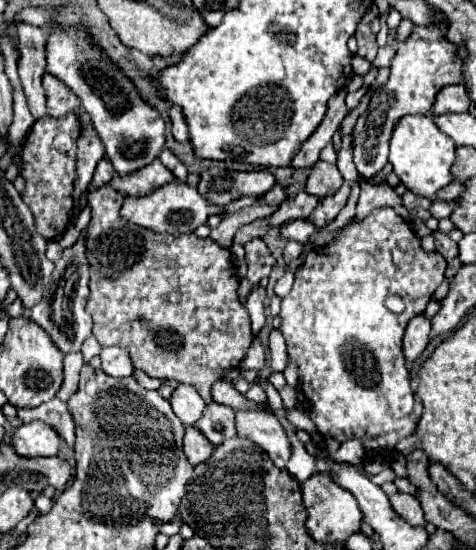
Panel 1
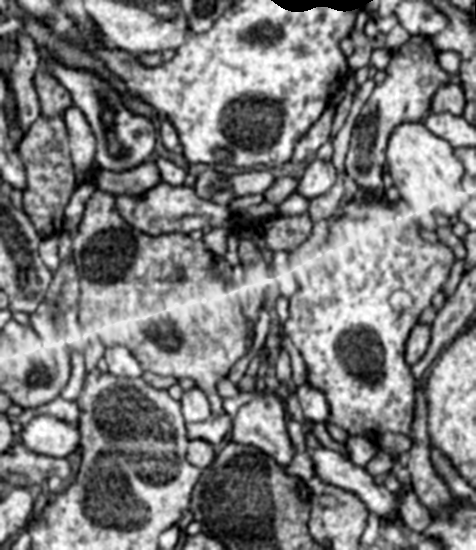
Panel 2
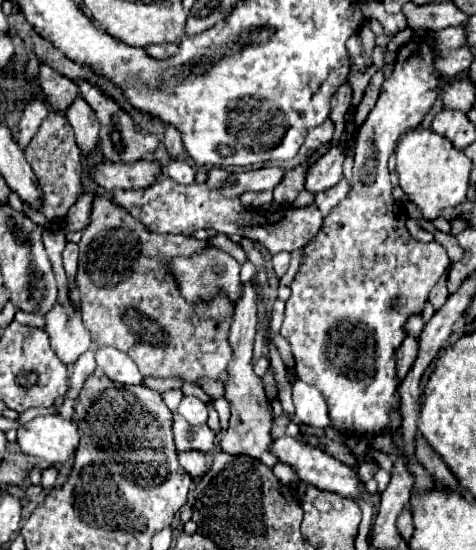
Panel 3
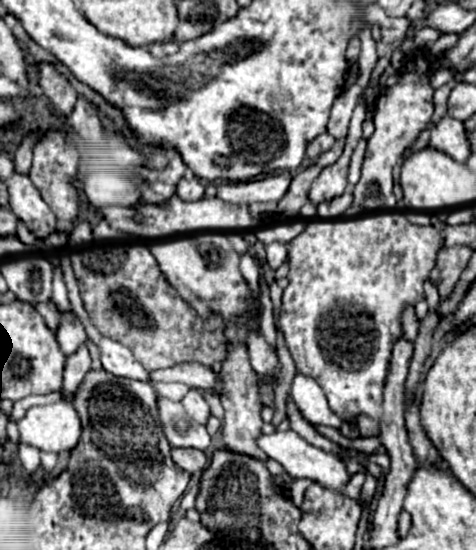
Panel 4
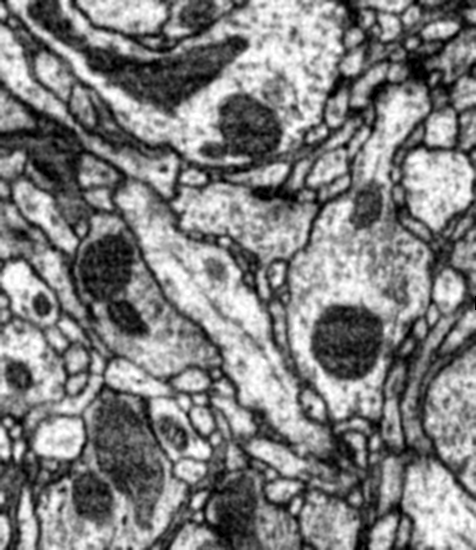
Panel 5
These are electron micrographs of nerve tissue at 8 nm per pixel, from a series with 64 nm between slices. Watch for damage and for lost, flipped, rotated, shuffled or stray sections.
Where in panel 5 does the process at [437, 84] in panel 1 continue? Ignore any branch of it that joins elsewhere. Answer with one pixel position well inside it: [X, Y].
[361, 283]

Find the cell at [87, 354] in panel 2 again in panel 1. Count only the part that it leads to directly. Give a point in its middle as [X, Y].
[92, 348]

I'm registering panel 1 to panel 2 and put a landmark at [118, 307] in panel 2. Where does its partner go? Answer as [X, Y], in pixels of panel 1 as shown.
[123, 303]

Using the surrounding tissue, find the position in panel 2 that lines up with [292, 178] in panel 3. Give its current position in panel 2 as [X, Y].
[286, 180]

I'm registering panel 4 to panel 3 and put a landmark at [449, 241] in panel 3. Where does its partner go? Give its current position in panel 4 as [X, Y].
[445, 225]

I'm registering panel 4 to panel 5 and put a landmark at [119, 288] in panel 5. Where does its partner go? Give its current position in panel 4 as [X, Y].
[115, 272]

